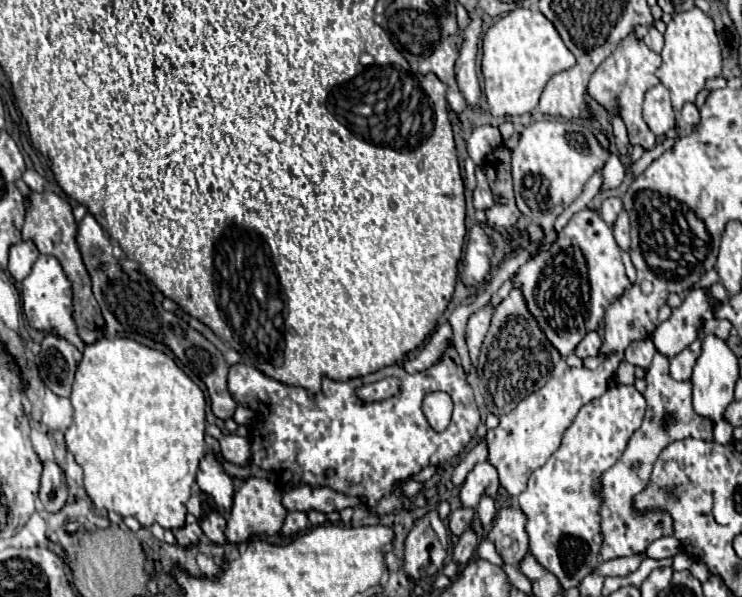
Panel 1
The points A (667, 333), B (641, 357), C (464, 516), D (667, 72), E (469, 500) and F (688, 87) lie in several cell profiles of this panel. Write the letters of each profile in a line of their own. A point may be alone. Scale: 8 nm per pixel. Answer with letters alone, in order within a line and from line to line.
A
B
C
D F
E

